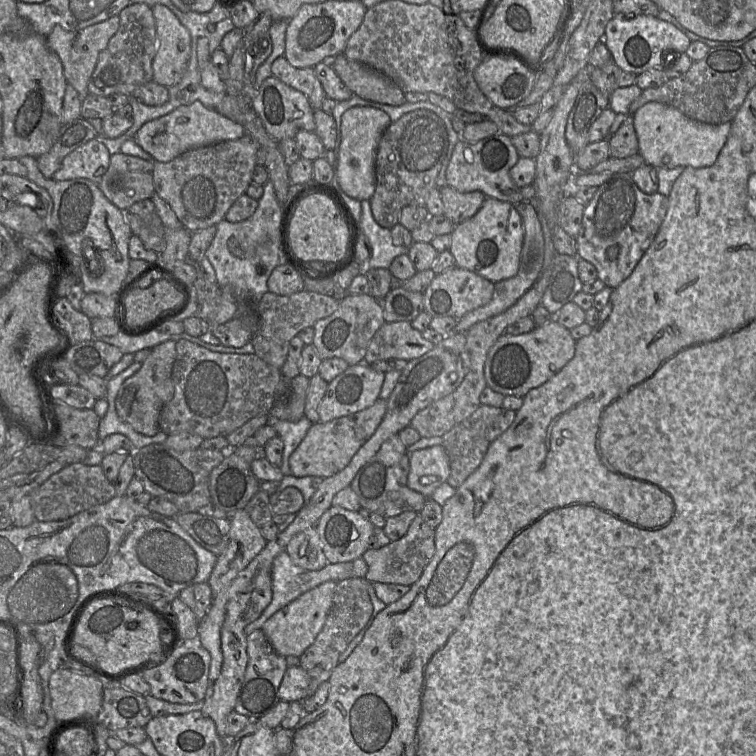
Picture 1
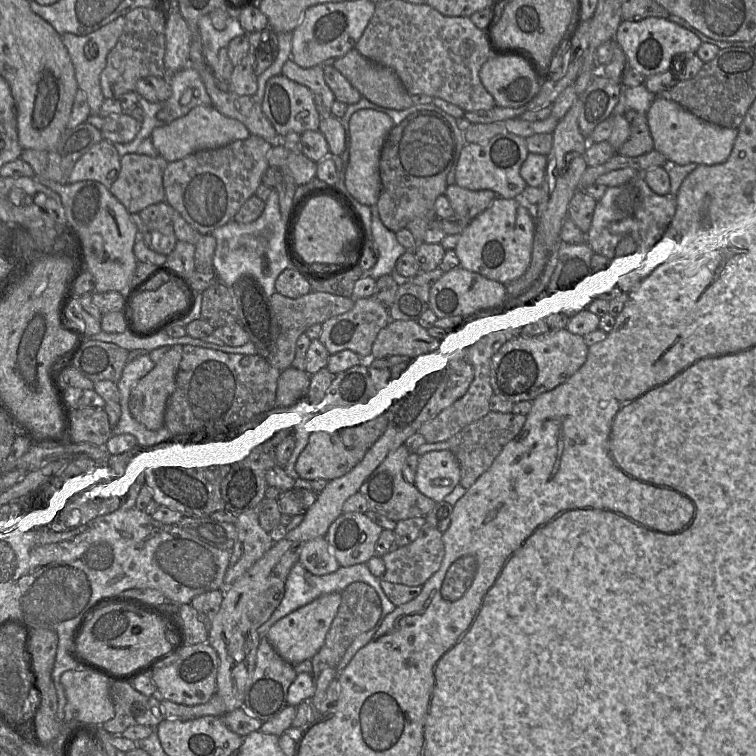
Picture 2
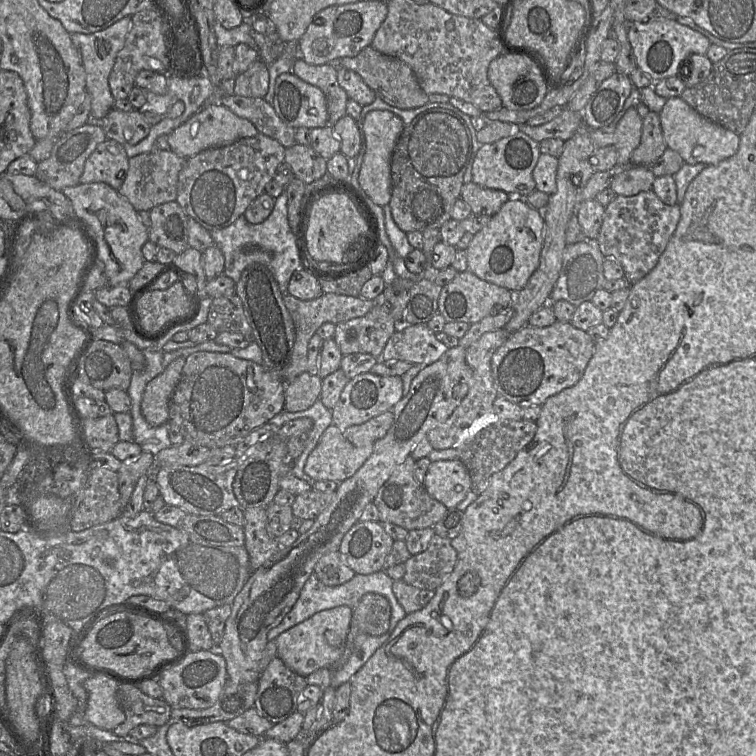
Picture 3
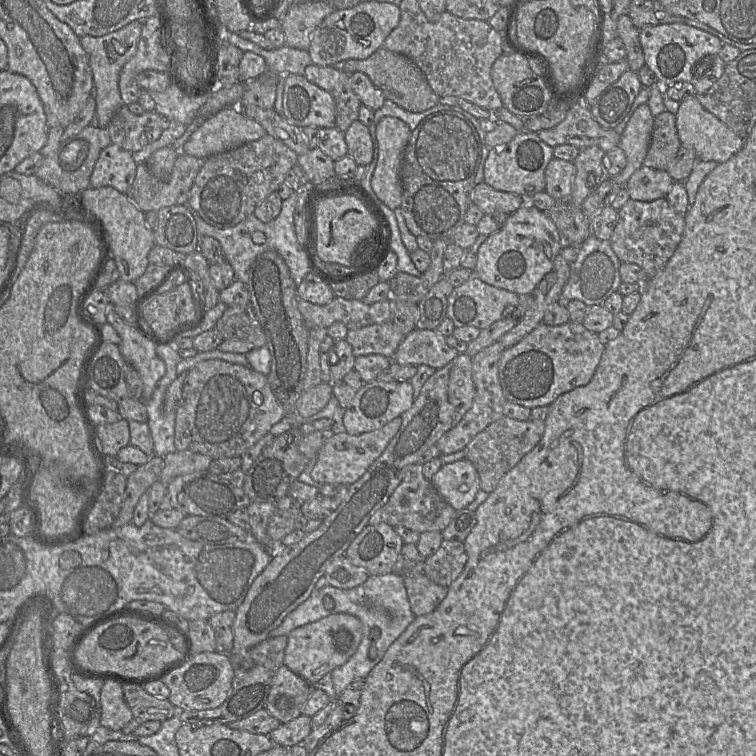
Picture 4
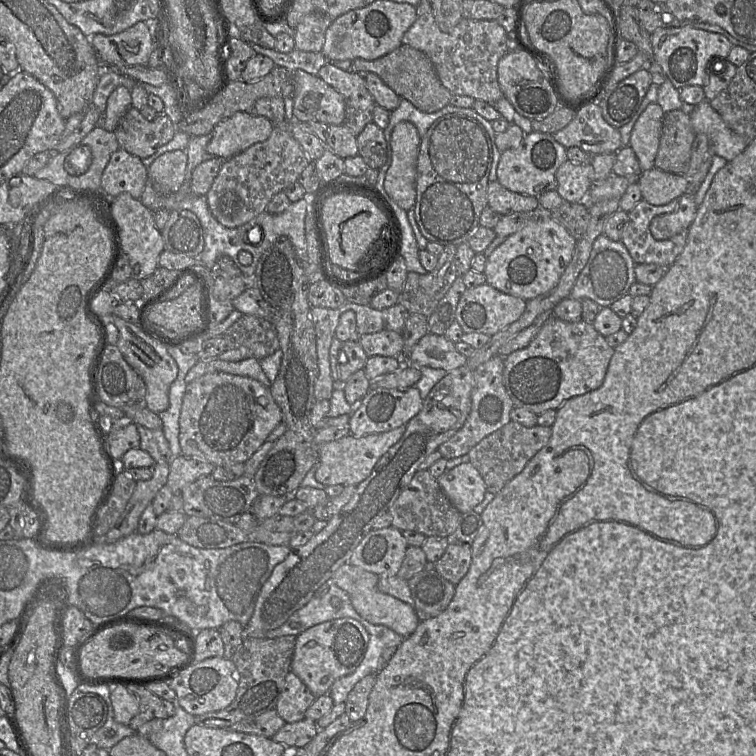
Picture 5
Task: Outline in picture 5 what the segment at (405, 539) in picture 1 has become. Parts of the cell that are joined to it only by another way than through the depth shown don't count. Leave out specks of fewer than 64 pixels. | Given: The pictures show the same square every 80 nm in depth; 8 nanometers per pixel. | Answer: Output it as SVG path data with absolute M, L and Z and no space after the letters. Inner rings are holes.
M449 544L442 557L432 566L443 578L457 585L468 572L471 558L470 544Z

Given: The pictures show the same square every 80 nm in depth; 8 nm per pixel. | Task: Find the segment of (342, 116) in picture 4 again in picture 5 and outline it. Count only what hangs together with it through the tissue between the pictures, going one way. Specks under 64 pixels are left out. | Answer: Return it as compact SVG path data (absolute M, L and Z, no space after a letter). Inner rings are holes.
M332 63L323 66L316 75L342 95L345 102L343 124L357 136L372 122L376 105L366 88L363 75L341 70Z

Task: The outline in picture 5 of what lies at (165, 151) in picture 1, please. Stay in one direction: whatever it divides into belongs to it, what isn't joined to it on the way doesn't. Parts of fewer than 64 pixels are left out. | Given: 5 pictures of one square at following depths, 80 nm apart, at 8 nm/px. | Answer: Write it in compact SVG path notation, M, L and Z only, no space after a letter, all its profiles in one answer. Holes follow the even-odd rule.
M237 112L213 128L206 147L207 153L213 157L228 159L267 140L274 126L267 117Z

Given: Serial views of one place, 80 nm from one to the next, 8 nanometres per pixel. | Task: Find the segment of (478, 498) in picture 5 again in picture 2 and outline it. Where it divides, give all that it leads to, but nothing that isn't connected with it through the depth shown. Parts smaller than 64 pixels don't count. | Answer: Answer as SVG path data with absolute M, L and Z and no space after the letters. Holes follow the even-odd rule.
M437 450L420 456L413 484L423 495L440 503L460 483L460 478L460 465L454 453Z

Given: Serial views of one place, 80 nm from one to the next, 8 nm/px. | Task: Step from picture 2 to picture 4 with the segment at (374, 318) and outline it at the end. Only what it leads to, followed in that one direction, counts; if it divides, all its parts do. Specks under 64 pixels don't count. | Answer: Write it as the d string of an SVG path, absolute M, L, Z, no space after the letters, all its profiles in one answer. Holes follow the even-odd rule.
M394 323L349 327L345 340L352 346L353 354L383 355L392 358L404 335Z

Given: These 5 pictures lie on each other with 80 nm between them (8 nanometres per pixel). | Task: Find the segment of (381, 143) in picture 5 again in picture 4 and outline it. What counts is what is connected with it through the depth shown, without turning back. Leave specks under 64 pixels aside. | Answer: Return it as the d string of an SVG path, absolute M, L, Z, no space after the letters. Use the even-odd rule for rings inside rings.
M360 120L352 122L344 131L344 138L348 150L347 155L359 166L367 166L372 162L375 143L369 124L364 124Z

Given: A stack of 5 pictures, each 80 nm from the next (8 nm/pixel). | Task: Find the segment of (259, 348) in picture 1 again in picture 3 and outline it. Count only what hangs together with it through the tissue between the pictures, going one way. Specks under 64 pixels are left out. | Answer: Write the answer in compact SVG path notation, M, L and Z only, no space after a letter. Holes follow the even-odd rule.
M323 293L320 297L312 300L301 300L292 295L283 294L283 300L288 309L296 329L296 337L292 354L292 364L285 376L295 378L307 369L307 353L309 342L316 334L318 328L325 323L339 324L348 320L362 317L377 304L376 301L364 300L359 297Z

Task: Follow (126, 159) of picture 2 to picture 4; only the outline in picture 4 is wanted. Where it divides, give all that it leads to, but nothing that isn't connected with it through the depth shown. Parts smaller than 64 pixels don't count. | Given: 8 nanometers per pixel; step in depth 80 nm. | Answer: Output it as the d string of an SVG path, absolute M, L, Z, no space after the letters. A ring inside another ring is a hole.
M179 153L167 181L153 176L145 163L137 164L135 179L126 196L143 212L157 212L163 207L184 205L203 160Z

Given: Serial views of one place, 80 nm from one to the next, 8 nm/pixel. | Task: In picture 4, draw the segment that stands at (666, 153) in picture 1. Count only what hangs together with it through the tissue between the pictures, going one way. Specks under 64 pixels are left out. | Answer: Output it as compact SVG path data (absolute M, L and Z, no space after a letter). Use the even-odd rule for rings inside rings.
M689 97L681 101L675 116L681 147L693 149L697 160L722 163L743 148L744 139L705 109L696 97Z

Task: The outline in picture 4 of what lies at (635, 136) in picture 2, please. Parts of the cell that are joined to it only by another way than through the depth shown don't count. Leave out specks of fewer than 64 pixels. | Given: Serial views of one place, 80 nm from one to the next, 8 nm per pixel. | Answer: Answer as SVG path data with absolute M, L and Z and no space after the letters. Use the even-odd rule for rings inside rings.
M665 111L654 117L651 142L643 166L666 170L681 148L674 113Z

